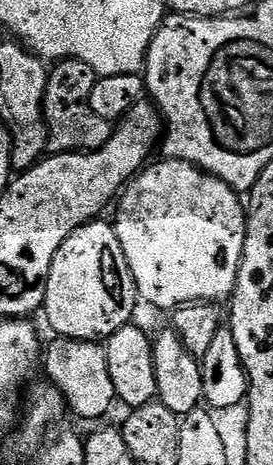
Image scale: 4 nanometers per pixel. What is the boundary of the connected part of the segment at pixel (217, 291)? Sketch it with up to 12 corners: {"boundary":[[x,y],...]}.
{"boundary":[[194,163],[146,166],[116,204],[137,294],[228,300],[246,208]]}

